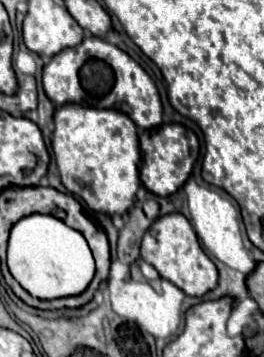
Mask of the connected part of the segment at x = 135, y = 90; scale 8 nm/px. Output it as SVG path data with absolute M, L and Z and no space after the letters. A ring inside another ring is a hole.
M86 37L80 45L76 45L72 49L62 49L58 55L54 55L50 59L50 63L44 65L42 85L44 85L48 99L56 107L76 103L76 105L94 107L94 109L116 109L120 113L126 113L140 129L160 127L160 123L162 123L162 101L160 101L154 81L128 53L124 53L122 49L118 49L116 45L112 45L100 37Z

